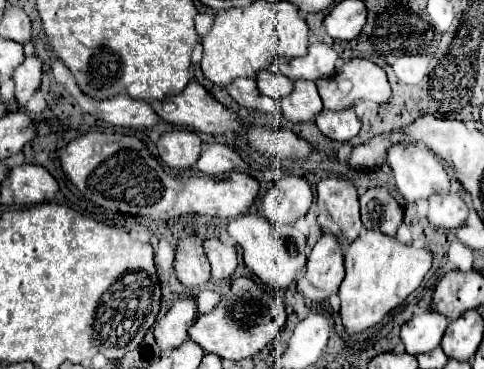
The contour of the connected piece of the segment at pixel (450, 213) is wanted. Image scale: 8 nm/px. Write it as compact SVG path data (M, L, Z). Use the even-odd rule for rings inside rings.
M449 192L445 196L437 194L429 198L427 220L437 230L455 230L465 224L465 218L467 218L467 206L457 192Z

